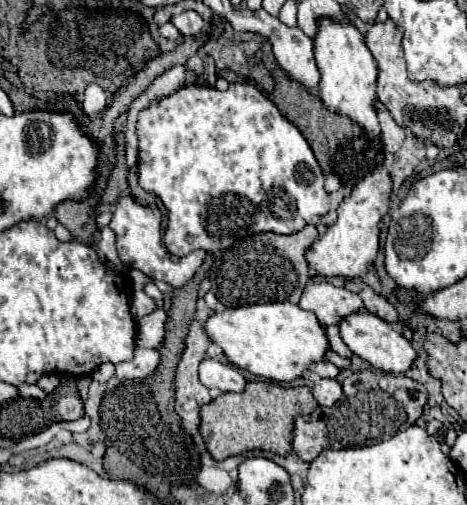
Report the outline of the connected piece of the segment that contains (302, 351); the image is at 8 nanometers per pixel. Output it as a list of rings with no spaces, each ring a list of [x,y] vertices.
[[[290,302],[252,304],[212,312],[204,322],[204,332],[222,348],[230,364],[266,380],[292,382],[308,368],[310,362],[326,360],[324,352],[328,348],[328,340],[316,314]]]

